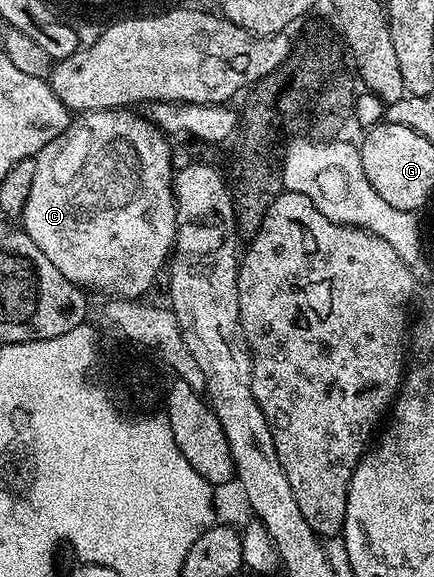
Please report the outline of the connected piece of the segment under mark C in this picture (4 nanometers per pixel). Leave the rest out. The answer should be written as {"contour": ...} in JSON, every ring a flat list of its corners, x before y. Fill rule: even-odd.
{"contour":[[99,109,97,113,79,114,69,124,68,130,46,143,42,151,36,154,36,170,34,171,34,187,30,187,30,199,26,199,26,207,22,214,22,228,25,233,38,243,42,255,66,275,74,284,85,290,101,289,105,295,126,298,143,298,144,292,156,281,156,276,162,273,170,254,176,244,178,226,176,224,176,203,172,199,172,178,174,176,174,164,172,165,172,149,168,146,169,138,147,116,139,117,139,112,122,109]]}

